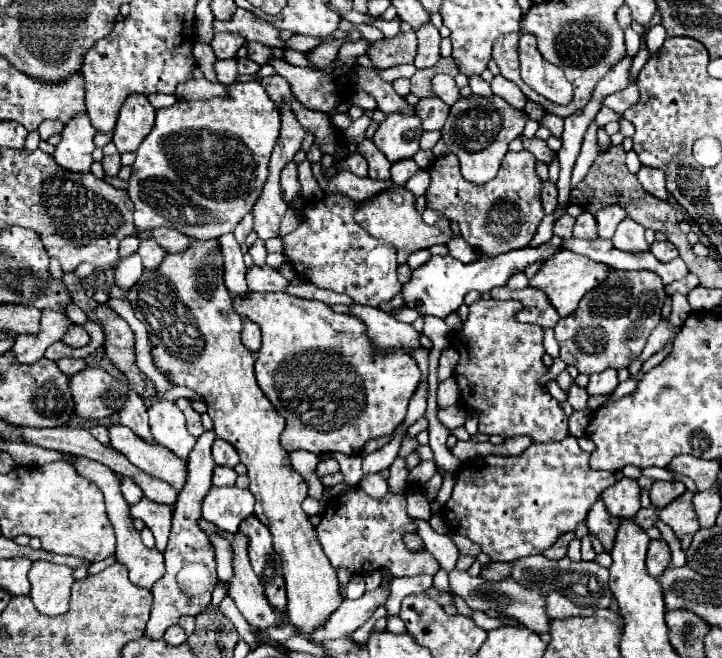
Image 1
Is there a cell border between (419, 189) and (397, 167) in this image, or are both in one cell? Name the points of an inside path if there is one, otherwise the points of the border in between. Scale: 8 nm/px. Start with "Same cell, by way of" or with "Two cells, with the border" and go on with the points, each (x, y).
Two cells, with the border (406, 185), (406, 182), (408, 182), (408, 180), (412, 178), (412, 176), (414, 176), (414, 174), (416, 174), (418, 170), (421, 169)

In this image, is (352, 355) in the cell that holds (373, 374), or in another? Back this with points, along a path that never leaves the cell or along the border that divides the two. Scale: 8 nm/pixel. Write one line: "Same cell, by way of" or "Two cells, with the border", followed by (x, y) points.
Same cell, by way of (364, 364)

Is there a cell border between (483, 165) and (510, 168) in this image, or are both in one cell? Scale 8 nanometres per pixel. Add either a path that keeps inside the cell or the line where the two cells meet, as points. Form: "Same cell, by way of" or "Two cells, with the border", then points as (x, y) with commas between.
Two cells, with the border (451, 153), (458, 156), (462, 176), (468, 182), (485, 184), (496, 177), (501, 161), (509, 151)

